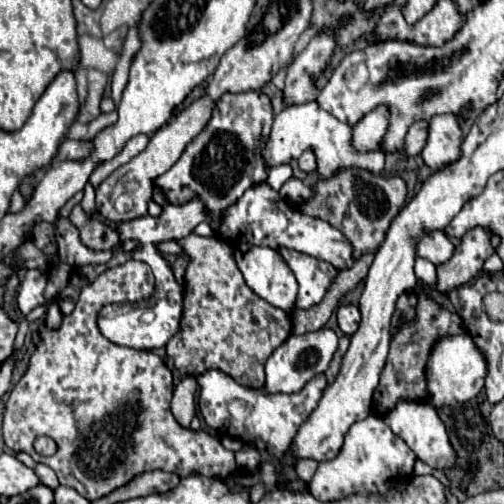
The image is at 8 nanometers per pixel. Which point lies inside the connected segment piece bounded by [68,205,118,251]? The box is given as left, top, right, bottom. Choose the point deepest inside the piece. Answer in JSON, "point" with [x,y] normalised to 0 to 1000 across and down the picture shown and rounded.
{"point":[190,466]}

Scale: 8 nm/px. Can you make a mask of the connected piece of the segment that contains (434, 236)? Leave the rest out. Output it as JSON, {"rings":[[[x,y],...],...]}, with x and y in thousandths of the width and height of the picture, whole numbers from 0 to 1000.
{"rings":[[[845,458],[833,478],[825,478],[825,510],[849,514],[861,526],[873,526],[893,514],[901,486],[881,458]]]}

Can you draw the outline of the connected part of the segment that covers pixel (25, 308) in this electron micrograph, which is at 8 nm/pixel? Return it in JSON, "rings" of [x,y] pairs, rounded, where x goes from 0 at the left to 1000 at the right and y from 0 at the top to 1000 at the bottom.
{"rings":[[[60,534],[40,562],[40,577],[32,585],[32,601],[44,625],[56,625],[67,609],[87,601],[87,569],[91,569],[91,538],[79,534]]]}

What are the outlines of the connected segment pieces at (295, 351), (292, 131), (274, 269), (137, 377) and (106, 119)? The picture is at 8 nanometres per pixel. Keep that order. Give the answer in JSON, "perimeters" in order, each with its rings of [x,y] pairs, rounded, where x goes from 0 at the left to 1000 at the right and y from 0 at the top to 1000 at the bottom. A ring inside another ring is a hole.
{"perimeters":[[[[635,653],[607,665],[575,665],[528,716],[528,760],[520,768],[524,780],[587,780],[607,756],[623,744],[643,740],[659,716],[659,704],[671,688],[671,669],[655,653]]],[[[627,200],[567,212],[556,228],[548,228],[536,276],[528,280],[524,312],[536,331],[536,327],[571,323],[575,315],[591,315],[599,308],[599,300],[607,300],[607,296],[623,300],[627,323],[631,323],[627,343],[643,355],[671,347],[679,335],[726,335],[730,343],[742,343],[742,347],[754,347],[762,335],[762,304],[706,300],[694,288],[694,248],[675,244],[663,228],[655,228],[639,212],[631,212]]],[[[472,486],[464,494],[464,510],[472,522],[472,534],[484,546],[488,565],[524,597],[532,597],[536,605],[579,621],[583,617],[583,601],[587,601],[587,577],[591,577],[591,562],[575,538],[575,530],[563,522],[563,514],[556,510],[556,502],[548,494],[536,490],[508,490],[508,486]]],[[[258,514],[246,526],[210,534],[210,542],[194,546],[187,562],[163,573],[151,613],[123,633],[123,649],[115,657],[99,657],[87,645],[79,649],[83,681],[63,700],[56,736],[28,764],[8,808],[8,835],[4,835],[8,879],[28,899],[52,895],[71,919],[103,927],[119,950],[119,962],[151,970],[179,994],[190,994],[222,978],[226,970],[250,962],[258,950],[290,935],[321,931],[349,938],[357,946],[393,938],[405,946],[433,946],[433,950],[444,950],[468,935],[464,899],[452,895],[429,867],[405,855],[361,851],[345,831],[337,815],[345,760],[329,720],[302,696],[274,696],[218,681],[194,657],[190,629],[206,605],[278,597],[298,589],[302,577],[306,577],[306,546],[298,530],[282,518]],[[214,827],[222,827],[222,839],[198,839]],[[75,863],[95,863],[111,875],[115,895],[103,907],[83,907],[67,895],[63,879]]],[[[232,218],[222,220],[222,224],[202,224],[198,232],[190,232],[190,236],[187,236],[187,240],[175,248],[179,256],[175,256],[175,264],[171,264],[171,268],[167,268],[159,280],[175,280],[175,276],[183,276],[183,272],[187,272],[187,268],[190,268],[190,264],[202,256],[202,252],[226,248],[226,240],[230,240],[230,236],[234,236]]]]}

